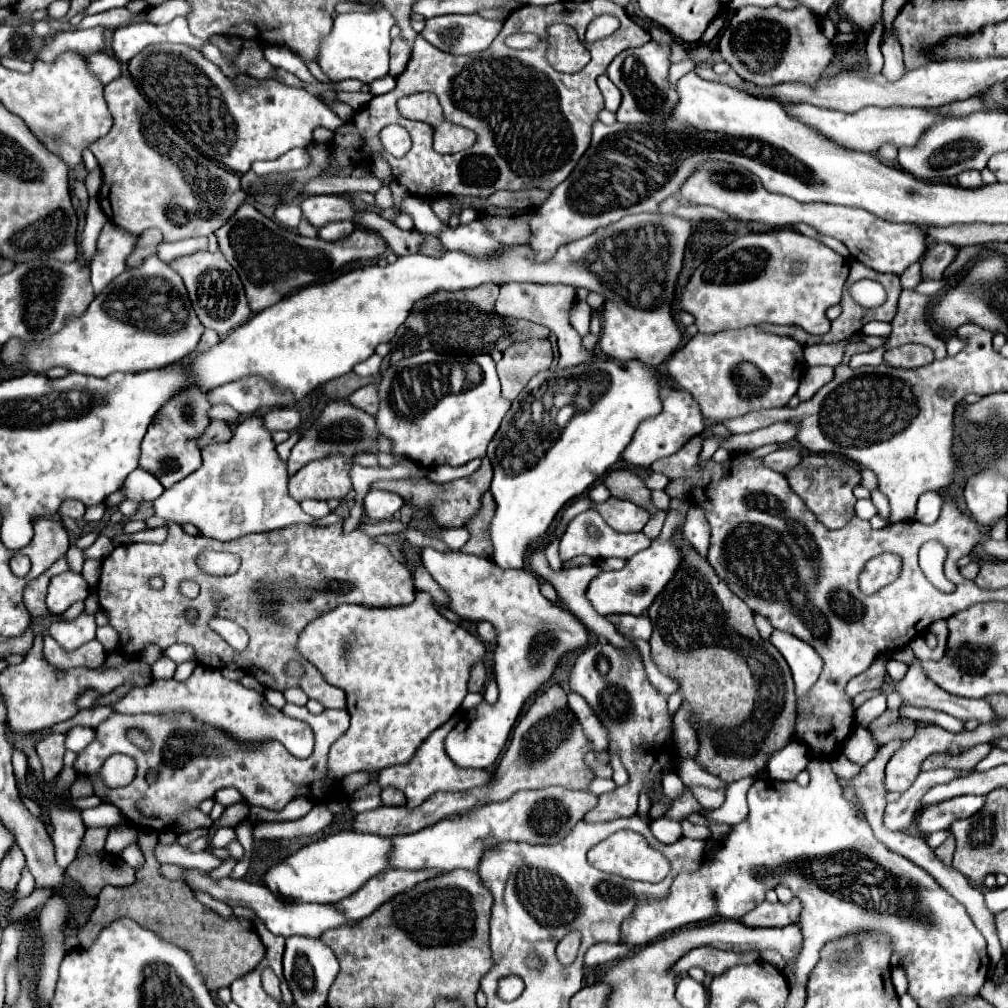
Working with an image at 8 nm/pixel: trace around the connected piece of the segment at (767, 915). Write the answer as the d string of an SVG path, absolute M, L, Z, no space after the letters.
M793 897L793 901L787 905L779 901L777 903L763 901L757 909L747 913L741 921L749 927L785 927L791 923L797 923L799 915L801 915L799 899Z

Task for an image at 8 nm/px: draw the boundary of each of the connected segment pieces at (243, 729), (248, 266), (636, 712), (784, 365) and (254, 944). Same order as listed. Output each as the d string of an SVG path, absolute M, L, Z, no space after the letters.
M197 665L195 673L179 683L175 679L157 679L145 689L131 689L119 703L111 705L117 713L153 713L153 715L163 715L163 713L187 713L193 719L197 719L203 725L215 727L229 737L237 739L239 743L267 743L267 741L279 741L285 745L295 757L305 759L311 755L314 749L314 734L311 727L303 721L291 719L283 715L279 709L267 703L263 693L255 689L243 687L239 681L229 681L221 675L221 671L213 671L209 667Z
M249 203L241 205L237 213L229 219L229 223L217 229L215 235L219 239L221 253L235 267L235 271L243 281L251 313L259 313L265 307L271 307L291 291L321 281L321 277L327 277L329 273L341 269L351 261L379 259L387 251L387 245L381 235L361 229L353 231L353 235L339 239L335 243L323 241L319 237L317 239L301 237L267 219Z
M611 645L587 647L575 661L569 679L571 691L587 699L609 731L609 751L619 753L629 773L629 783L613 793L601 795L599 805L585 815L587 823L607 823L637 813L639 793L645 785L655 789L663 775L675 767L673 729L667 721L667 697L653 689L639 655L625 655Z
M757 325L719 331L711 335L697 333L667 361L667 373L697 399L697 403L701 405L703 417L713 423L721 423L725 419L739 417L757 409L787 405L789 399L797 393L803 369L805 369L803 347L795 339L761 331Z
M139 829L138 845L145 857L143 869L137 871L137 883L133 887L105 887L97 897L97 907L93 909L89 921L77 931L77 939L81 947L89 947L93 939L119 917L129 917L141 927L153 931L167 943L173 943L193 955L199 971L207 975L207 987L211 993L217 993L221 987L229 987L235 979L249 973L251 967L265 955L265 947L255 931L253 921L243 917L221 917L215 911L201 905L189 885L183 881L169 881L159 875L159 863L153 857L155 845L158 843L158 833Z

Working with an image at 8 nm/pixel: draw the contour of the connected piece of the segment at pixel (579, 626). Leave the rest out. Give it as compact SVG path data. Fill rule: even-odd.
M431 547L423 549L421 561L451 597L451 611L464 620L489 621L497 631L495 677L501 683L499 699L493 705L481 701L471 711L465 711L445 739L445 753L457 767L491 769L527 699L551 679L565 653L589 645L589 631L571 611L545 599L539 591L537 577L525 569L505 571L477 555L465 555L461 551L439 553Z

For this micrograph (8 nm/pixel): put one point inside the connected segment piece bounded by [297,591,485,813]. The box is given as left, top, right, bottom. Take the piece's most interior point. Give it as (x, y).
(405, 669)

